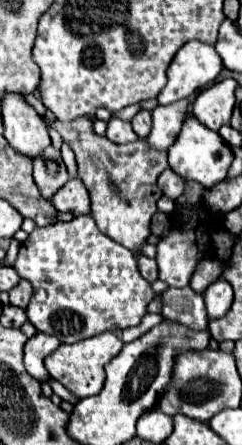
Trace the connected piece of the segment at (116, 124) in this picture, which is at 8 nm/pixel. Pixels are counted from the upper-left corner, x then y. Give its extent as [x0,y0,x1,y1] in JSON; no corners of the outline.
[105,117,139,143]

